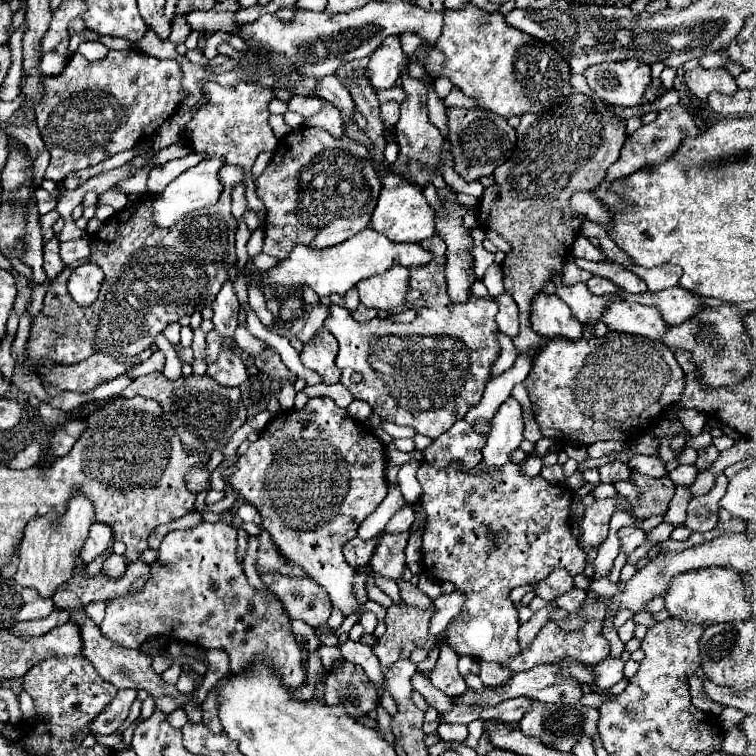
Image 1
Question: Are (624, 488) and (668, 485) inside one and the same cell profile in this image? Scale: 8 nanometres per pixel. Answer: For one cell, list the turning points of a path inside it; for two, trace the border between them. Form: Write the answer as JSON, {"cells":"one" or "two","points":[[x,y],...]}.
{"cells":"two","points":[[629,480],[630,482],[634,483],[640,490],[639,503],[635,507],[632,506]]}

